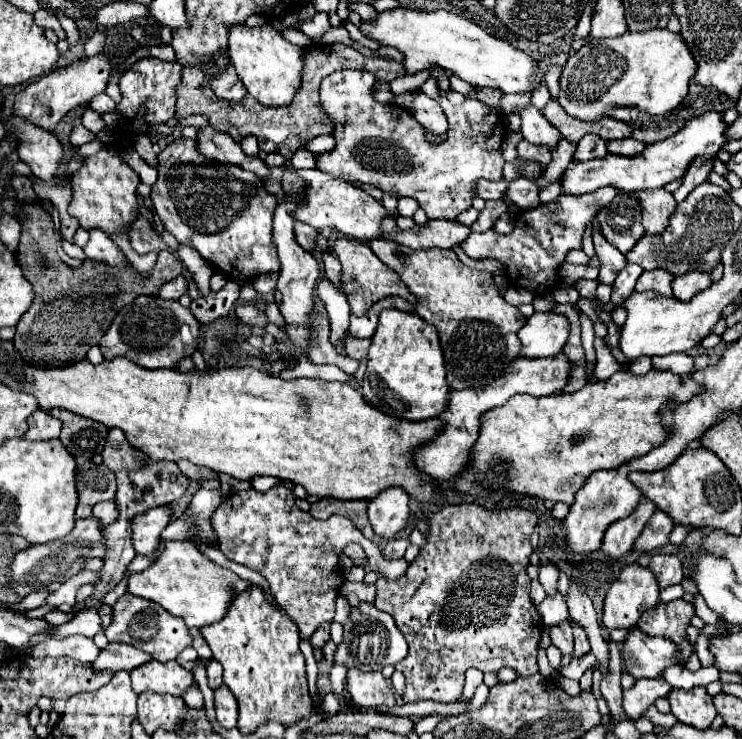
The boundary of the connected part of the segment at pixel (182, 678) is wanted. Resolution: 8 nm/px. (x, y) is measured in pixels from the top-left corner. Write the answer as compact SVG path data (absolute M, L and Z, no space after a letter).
M147 662L135 670L131 670L131 682L135 692L159 692L159 694L173 694L173 696L183 696L193 684L193 672L185 670L177 662Z

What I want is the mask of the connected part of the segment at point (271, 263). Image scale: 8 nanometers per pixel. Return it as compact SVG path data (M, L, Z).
M177 138L157 158L159 178L151 188L151 200L163 226L179 244L195 248L227 280L253 282L251 278L277 272L277 252L271 240L277 198L261 186L261 178L255 182L221 178L221 164L205 158L197 150L197 140L187 138Z

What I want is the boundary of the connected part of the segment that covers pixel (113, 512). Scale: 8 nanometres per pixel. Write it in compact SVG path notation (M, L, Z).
M115 500L99 502L99 504L93 508L93 516L97 516L105 526L111 524L111 522L115 522L115 520L117 520L117 514L119 514L119 510L117 510Z

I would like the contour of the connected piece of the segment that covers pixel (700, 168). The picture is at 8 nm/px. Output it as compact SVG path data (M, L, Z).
M695 158L687 170L687 174L683 176L683 184L673 192L677 202L683 202L687 198L687 194L699 186L701 182L709 182L709 174L713 170L713 158Z

